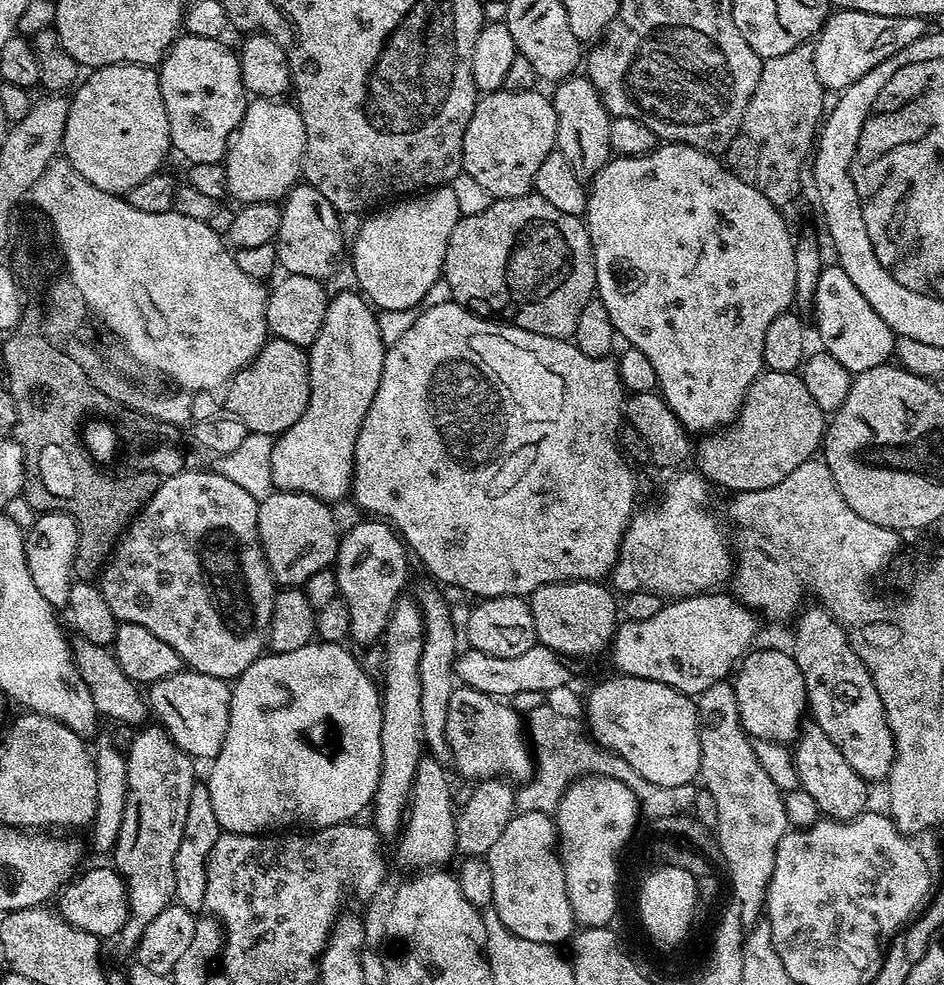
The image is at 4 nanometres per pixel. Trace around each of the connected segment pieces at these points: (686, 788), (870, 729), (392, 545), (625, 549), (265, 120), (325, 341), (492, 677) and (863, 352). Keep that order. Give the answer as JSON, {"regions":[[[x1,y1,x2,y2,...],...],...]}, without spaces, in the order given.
{"regions":[[[547,703,527,713,526,726,534,757,534,771,529,781,516,791,517,813,555,813,565,790,583,775,612,777,630,786,640,804,641,813,653,821,683,815,692,807,698,791,695,783,670,787,647,781,625,759,596,743,579,719,561,715]],[[805,607,795,617,796,637,792,640,792,648,790,647,791,656,798,662,798,670,802,670,811,719,819,728,826,730,826,738,830,738,830,742,834,742,834,746,842,750,842,758,846,758,846,762,854,766,854,770,863,780,887,781,896,757,896,739,888,725,882,698,878,698,878,686,874,686,874,678,870,670,866,670,862,658,854,654,854,646,848,640,844,627,824,607,815,607]],[[364,518,361,524,354,525,345,536,343,533,339,537,334,571,338,578,339,599,344,600,350,610,348,634,353,645,372,646,383,637,390,614,394,610,397,600,401,599,403,592,400,591,403,590,404,583,408,580,408,560,410,561,410,552,403,539,391,524,379,518]],[[688,470,677,471,673,475,677,476,661,490,660,497,653,504,646,505,644,509,641,507,624,531,624,541,616,565,612,567,610,573,611,587,617,593,653,592,661,598,697,596,699,592,719,589,723,585,720,583,723,580,725,583,731,577,734,571,734,552,730,547,729,533,728,536,724,533,719,518,712,513,713,489,699,471,684,471]],[[256,98,242,114,242,122,230,134,222,161,228,196,241,205,280,202,302,176,306,150,306,126,295,103,284,98]],[[359,291,340,292,337,296,333,295,326,306,326,318,322,322,322,330,318,330,318,338,314,338,311,348,307,349,308,369,310,370,310,402,306,402,306,414,290,426,290,430,280,433,272,442,270,450,270,474,272,475,273,489,281,492,301,492,310,494,314,498,325,502,340,500,343,496,347,497,352,490,352,467,354,466,354,446,358,442,358,430,366,418,366,410,370,410,370,402,374,402,374,394,378,394,378,382,382,378,382,366,384,365,384,354,386,345,382,342,382,334,378,330,376,321,377,313,371,304,364,299]],[[542,643,530,646,530,650,517,654,515,658,494,658,477,648,465,647,456,657,456,674,459,683,465,688,473,688,482,694,497,698,511,698,526,690,549,692,562,686,571,685,572,668,567,659,559,652,550,650]],[[838,266,825,267,818,278,814,313,816,312,816,332,820,335,823,351,829,352,850,373,865,372,879,364,887,364,893,359,898,337,878,314,862,298,858,286]]]}

